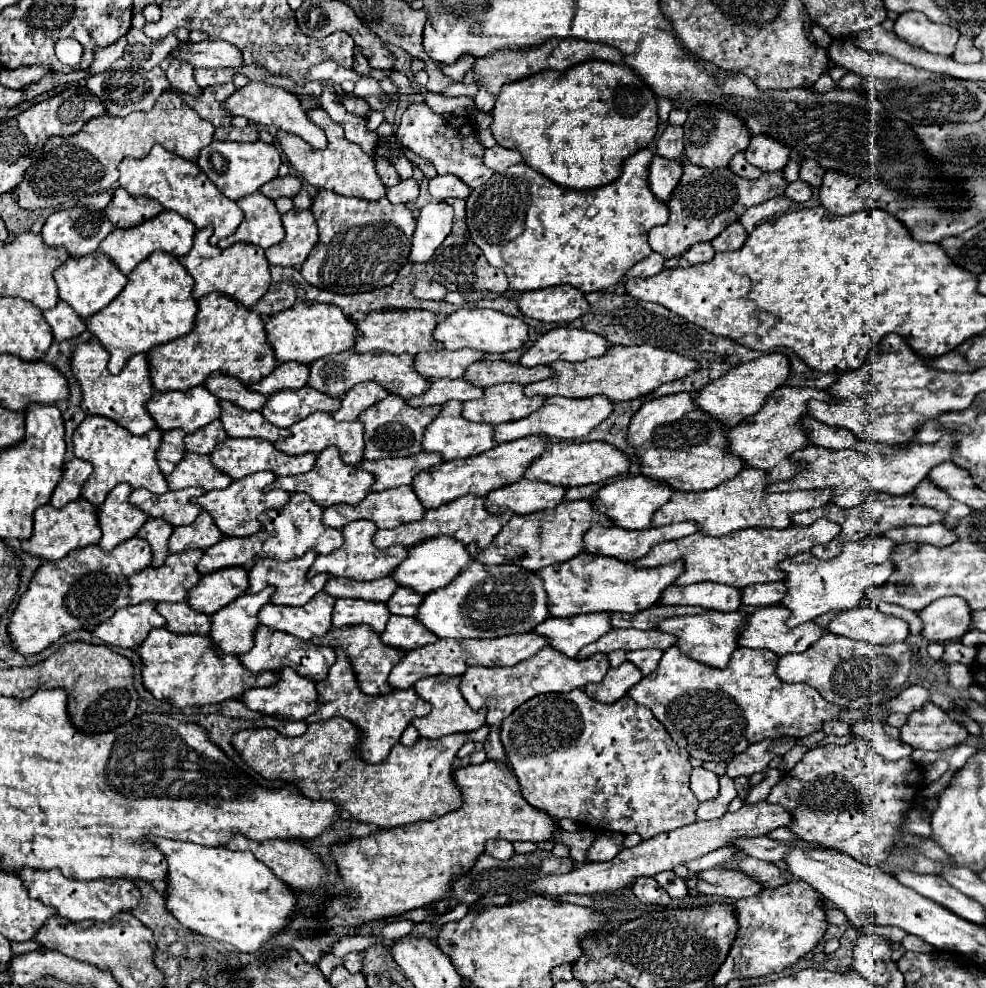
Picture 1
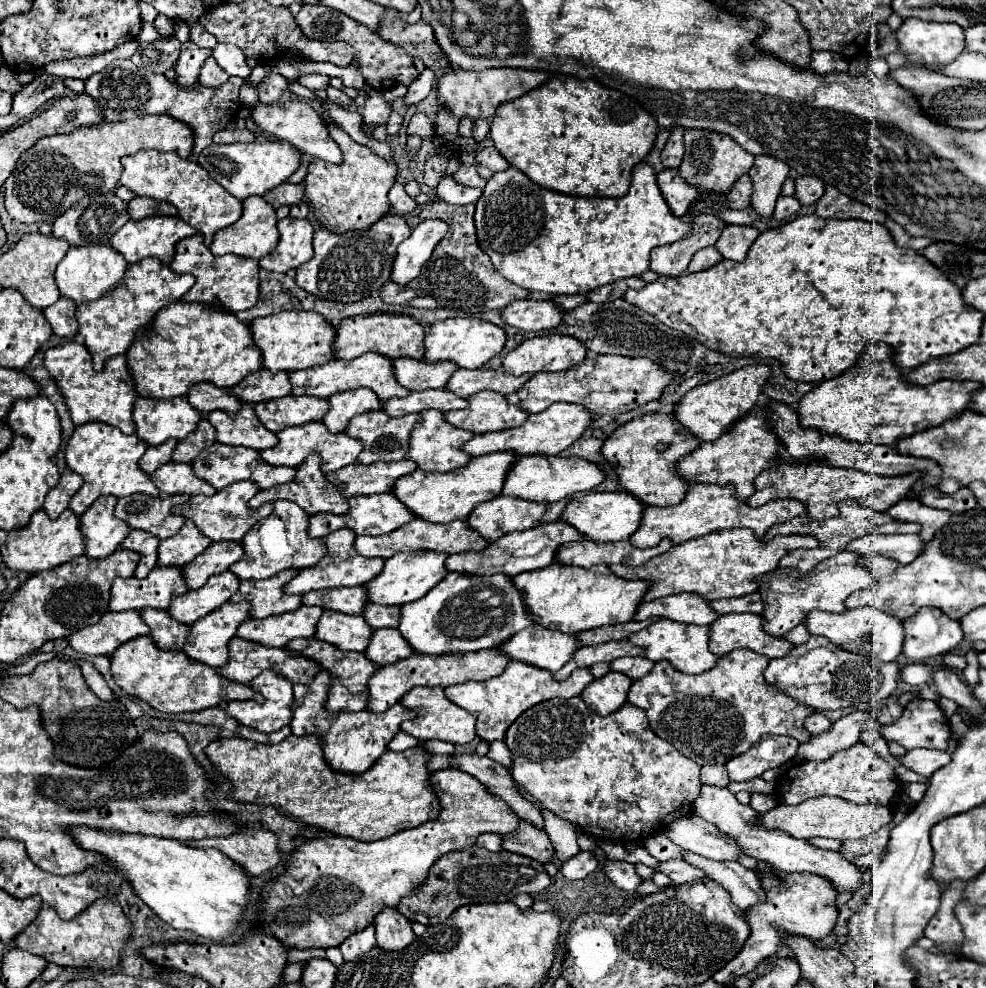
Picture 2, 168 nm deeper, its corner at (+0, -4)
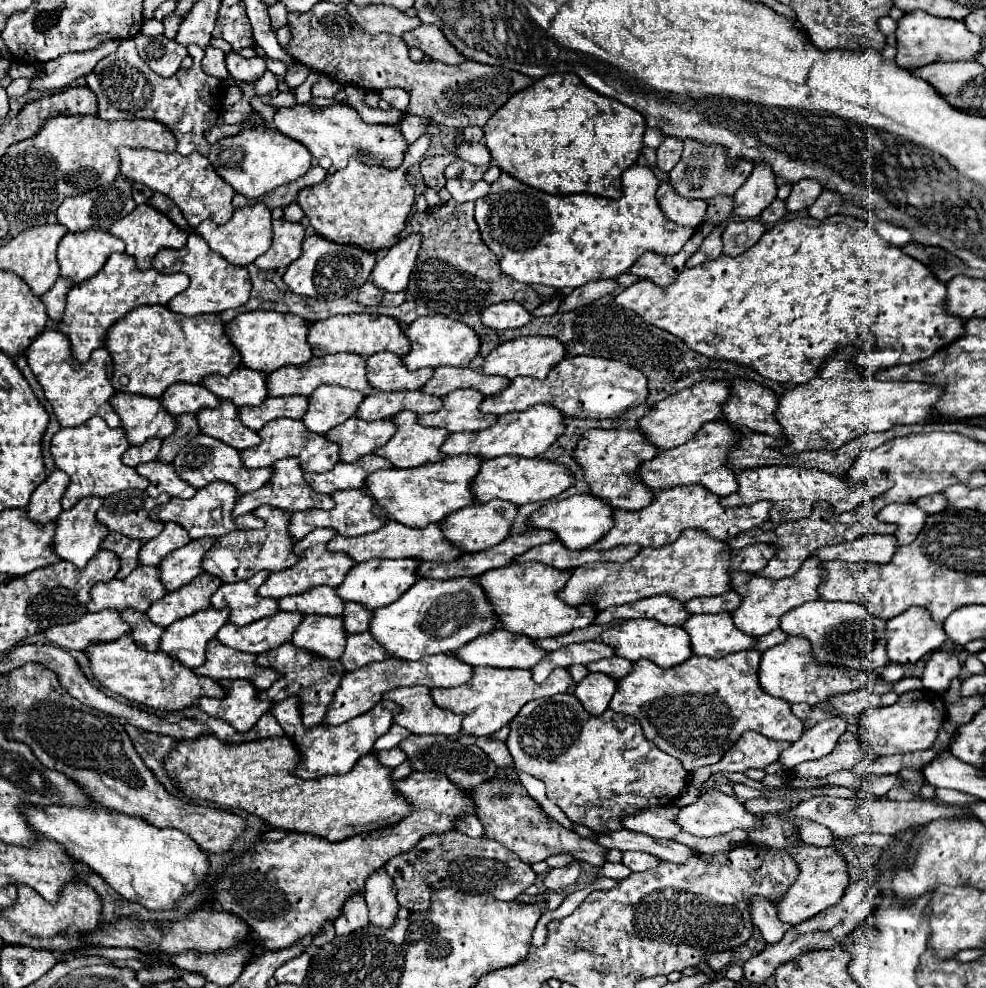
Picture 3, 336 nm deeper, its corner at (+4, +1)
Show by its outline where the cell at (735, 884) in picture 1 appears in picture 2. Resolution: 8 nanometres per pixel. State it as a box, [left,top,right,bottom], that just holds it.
[659,860,705,886]

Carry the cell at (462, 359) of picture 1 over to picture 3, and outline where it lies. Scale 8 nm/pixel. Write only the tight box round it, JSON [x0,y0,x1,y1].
[365,351,433,391]

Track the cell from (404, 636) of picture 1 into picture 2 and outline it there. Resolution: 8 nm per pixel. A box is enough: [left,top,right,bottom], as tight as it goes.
[365,628,413,666]

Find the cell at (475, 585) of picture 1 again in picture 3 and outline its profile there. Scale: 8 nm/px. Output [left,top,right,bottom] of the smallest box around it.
[369,579,501,661]

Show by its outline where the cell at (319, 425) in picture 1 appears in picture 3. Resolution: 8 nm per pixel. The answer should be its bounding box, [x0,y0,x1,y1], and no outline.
[241,419,339,473]

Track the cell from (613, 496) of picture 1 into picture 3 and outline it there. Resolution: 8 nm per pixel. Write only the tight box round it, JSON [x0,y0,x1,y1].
[529,495,613,551]

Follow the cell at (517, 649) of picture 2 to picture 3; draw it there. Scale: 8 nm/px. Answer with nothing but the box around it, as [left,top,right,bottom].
[453,631,547,669]

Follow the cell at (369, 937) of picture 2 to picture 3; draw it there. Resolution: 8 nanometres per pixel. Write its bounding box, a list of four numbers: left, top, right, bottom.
[333,891,369,935]

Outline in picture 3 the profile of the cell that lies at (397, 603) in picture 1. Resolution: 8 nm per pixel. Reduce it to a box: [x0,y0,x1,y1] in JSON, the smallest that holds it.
[343,603,371,633]

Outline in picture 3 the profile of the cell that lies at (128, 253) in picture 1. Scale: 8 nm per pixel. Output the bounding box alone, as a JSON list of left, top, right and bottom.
[109,205,189,269]

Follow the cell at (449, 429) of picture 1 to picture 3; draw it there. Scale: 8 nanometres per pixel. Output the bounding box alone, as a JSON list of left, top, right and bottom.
[375,411,449,469]

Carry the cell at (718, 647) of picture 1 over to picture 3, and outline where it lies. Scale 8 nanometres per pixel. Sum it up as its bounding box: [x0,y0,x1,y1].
[599,619,693,669]

